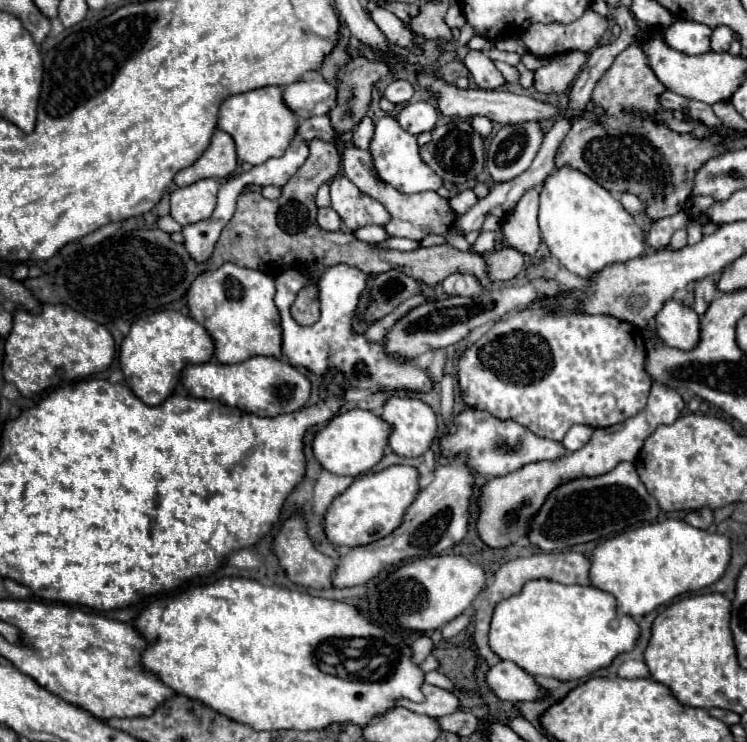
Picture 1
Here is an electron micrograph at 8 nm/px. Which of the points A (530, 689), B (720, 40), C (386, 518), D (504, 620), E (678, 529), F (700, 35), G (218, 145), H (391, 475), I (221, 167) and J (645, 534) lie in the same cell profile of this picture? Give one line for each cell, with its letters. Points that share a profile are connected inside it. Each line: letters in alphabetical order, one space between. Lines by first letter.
A
B
C H
D
E J
F
G I

